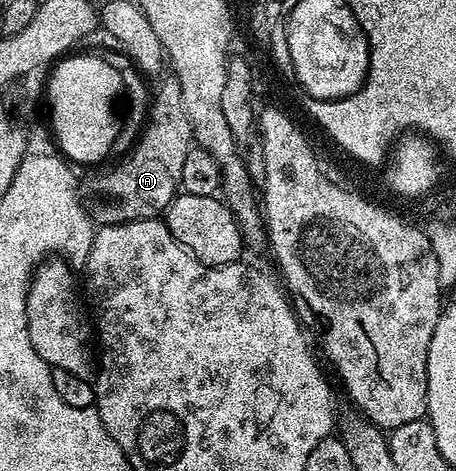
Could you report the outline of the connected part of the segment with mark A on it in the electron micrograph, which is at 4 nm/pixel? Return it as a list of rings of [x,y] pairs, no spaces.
[[[165,75],[160,82],[154,88],[154,99],[146,116],[148,125],[140,141],[133,146],[132,153],[117,164],[109,163],[89,171],[92,173],[85,180],[83,177],[79,185],[84,208],[97,225],[125,224],[163,217],[170,202],[181,191],[182,166],[185,165],[186,154],[194,146],[192,127],[182,102],[182,86],[178,86],[175,76]]]

